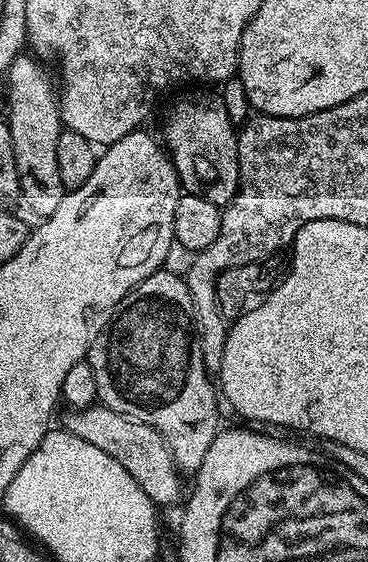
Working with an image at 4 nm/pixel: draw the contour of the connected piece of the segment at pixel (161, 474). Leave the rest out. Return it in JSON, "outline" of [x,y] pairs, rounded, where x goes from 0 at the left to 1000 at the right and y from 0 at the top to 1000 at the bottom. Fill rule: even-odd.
{"outline":[[[258,717],[239,728],[220,731],[182,733],[177,769],[207,774],[228,781],[228,788],[250,788],[250,795],[272,795],[283,810],[304,810],[370,859],[413,888],[421,900],[473,899],[497,890],[500,870],[495,877],[497,843],[489,840],[473,811],[462,808],[462,799],[451,792],[451,783],[402,753],[375,749],[353,742],[345,735],[304,731],[288,721]]]}

